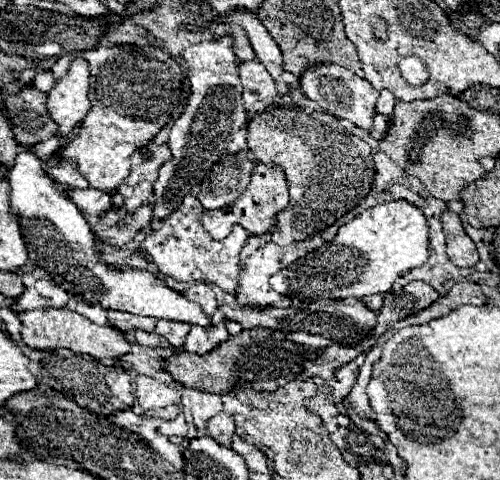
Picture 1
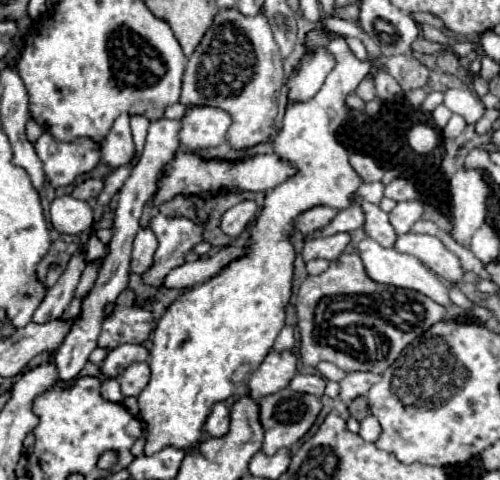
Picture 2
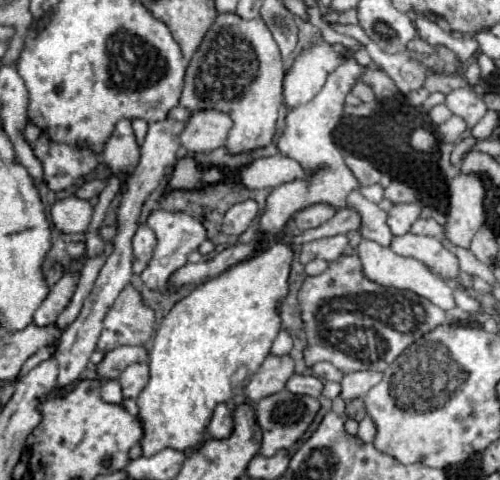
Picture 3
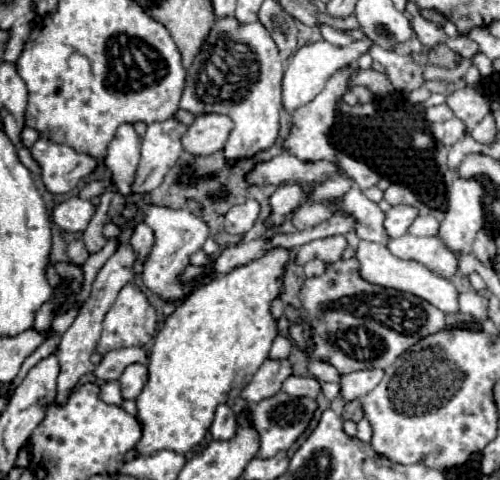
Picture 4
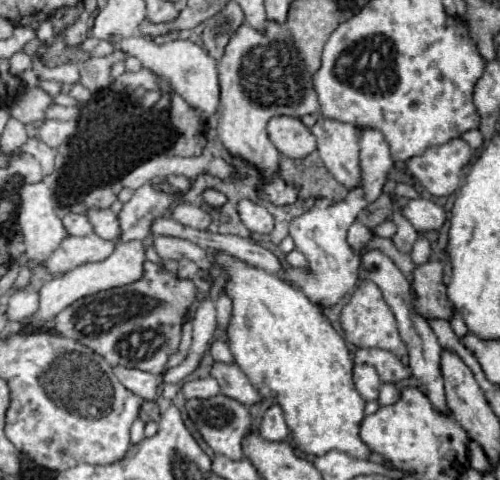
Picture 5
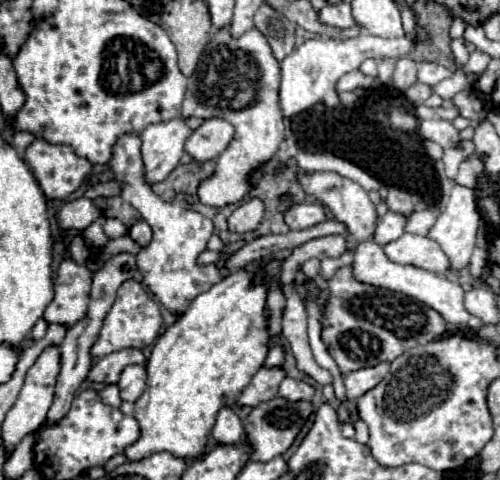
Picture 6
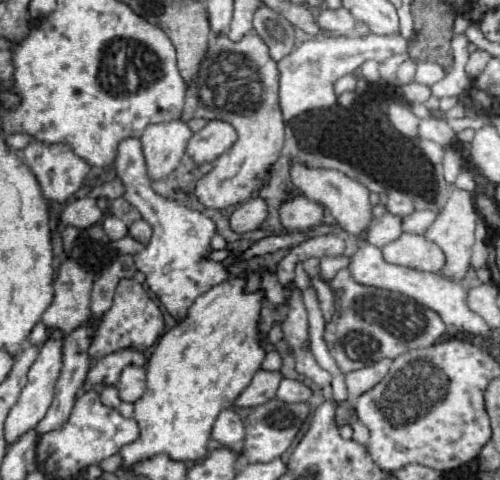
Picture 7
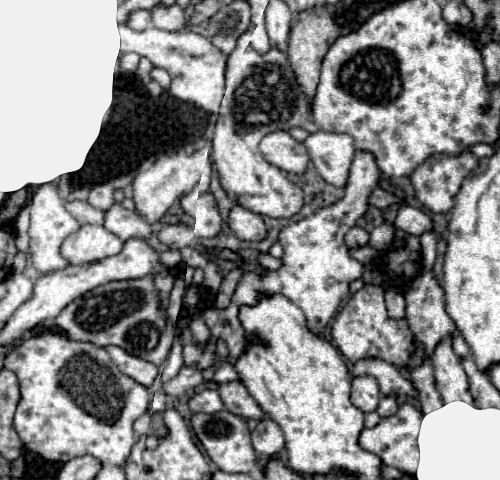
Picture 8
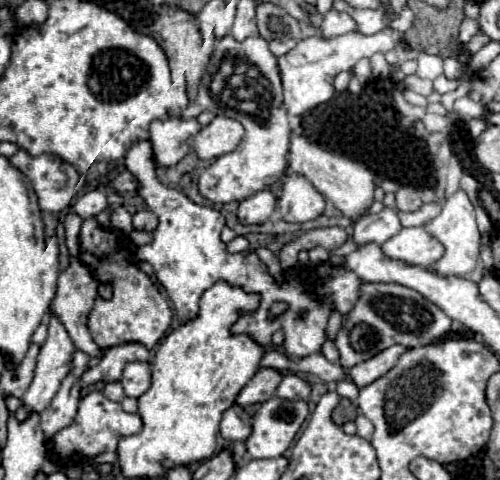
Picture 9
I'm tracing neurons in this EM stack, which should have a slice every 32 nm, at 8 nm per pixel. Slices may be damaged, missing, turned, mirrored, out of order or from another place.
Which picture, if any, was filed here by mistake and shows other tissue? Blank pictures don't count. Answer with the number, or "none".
1

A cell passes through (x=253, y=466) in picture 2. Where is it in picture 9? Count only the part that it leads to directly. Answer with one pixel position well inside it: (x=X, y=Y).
(x=259, y=475)

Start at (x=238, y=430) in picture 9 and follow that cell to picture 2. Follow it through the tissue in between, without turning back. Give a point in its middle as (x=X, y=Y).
(x=219, y=424)

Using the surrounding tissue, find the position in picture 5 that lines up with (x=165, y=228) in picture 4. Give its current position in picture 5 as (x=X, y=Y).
(x=334, y=228)

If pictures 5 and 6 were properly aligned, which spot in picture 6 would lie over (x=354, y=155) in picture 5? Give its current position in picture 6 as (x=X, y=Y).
(x=145, y=155)

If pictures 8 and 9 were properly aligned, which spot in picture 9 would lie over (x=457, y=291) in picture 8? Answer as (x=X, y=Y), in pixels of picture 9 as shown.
(x=44, y=275)

